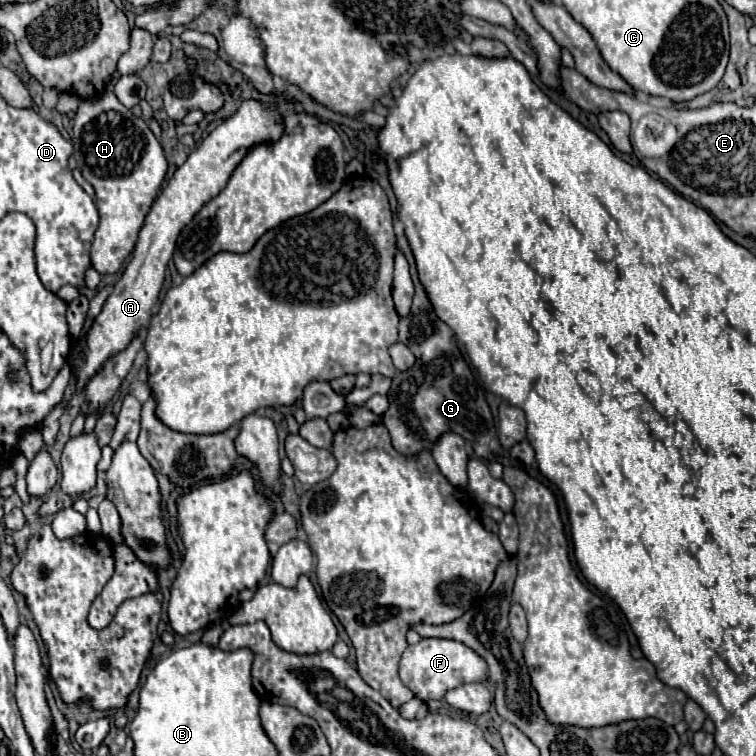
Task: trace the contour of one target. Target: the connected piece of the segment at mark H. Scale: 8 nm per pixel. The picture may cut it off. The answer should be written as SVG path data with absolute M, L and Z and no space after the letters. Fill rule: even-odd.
M104 92L96 100L80 98L72 146L78 170L96 190L94 204L100 214L100 226L90 248L92 268L100 274L116 274L138 242L138 232L160 192L168 162L148 124L122 106L112 92Z

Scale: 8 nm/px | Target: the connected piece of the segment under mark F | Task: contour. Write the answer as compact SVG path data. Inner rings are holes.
M422 638L418 644L404 650L400 660L400 680L414 692L414 696L422 700L442 700L450 688L470 682L486 682L488 664L462 642L446 638Z

